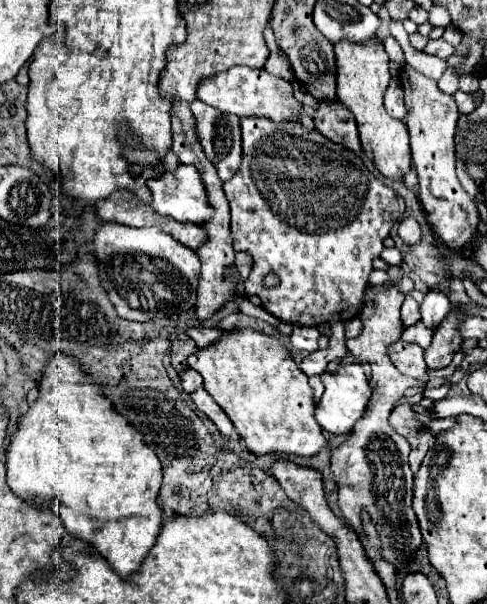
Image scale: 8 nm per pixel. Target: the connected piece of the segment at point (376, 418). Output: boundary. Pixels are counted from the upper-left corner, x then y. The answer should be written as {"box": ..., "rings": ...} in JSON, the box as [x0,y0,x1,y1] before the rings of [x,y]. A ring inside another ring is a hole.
{"box":[331,285,423,569],"rings":[[[393,285],[371,287],[371,297],[367,297],[367,305],[359,315],[363,323],[363,331],[355,339],[347,339],[349,353],[361,363],[367,361],[371,365],[369,385],[373,389],[371,405],[367,405],[365,417],[361,417],[359,425],[351,431],[349,439],[333,451],[331,471],[335,475],[339,487],[339,509],[343,519],[355,529],[363,531],[363,511],[369,513],[371,523],[375,525],[381,539],[381,557],[391,563],[395,569],[407,569],[411,565],[413,553],[421,547],[423,537],[419,531],[419,523],[415,511],[411,507],[413,501],[413,471],[409,469],[409,441],[395,433],[389,425],[389,413],[397,405],[397,401],[411,387],[423,387],[423,379],[413,379],[401,375],[389,359],[389,345],[401,339],[403,321],[401,321],[401,303],[405,295],[393,289]]]}

